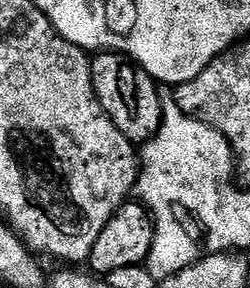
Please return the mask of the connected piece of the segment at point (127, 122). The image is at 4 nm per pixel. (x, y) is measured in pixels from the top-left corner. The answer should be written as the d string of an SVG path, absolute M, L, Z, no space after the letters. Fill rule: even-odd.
M101 51L92 58L93 86L95 95L107 111L107 115L115 123L115 127L127 140L134 143L144 143L159 131L161 126L161 102L162 90L158 82L154 81L147 71L143 71L140 65L124 53L110 53Z

